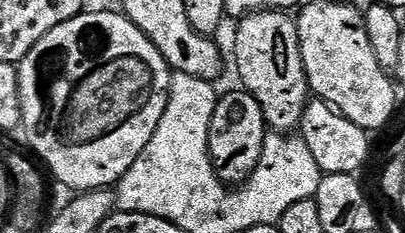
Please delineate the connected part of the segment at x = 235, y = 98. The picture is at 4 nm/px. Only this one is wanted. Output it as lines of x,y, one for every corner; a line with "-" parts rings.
236,91
227,93
222,100
220,97
214,103
209,127
209,157
217,177
226,186
240,186
251,178
255,166
259,166
267,135
267,125
259,102
255,102
250,92

